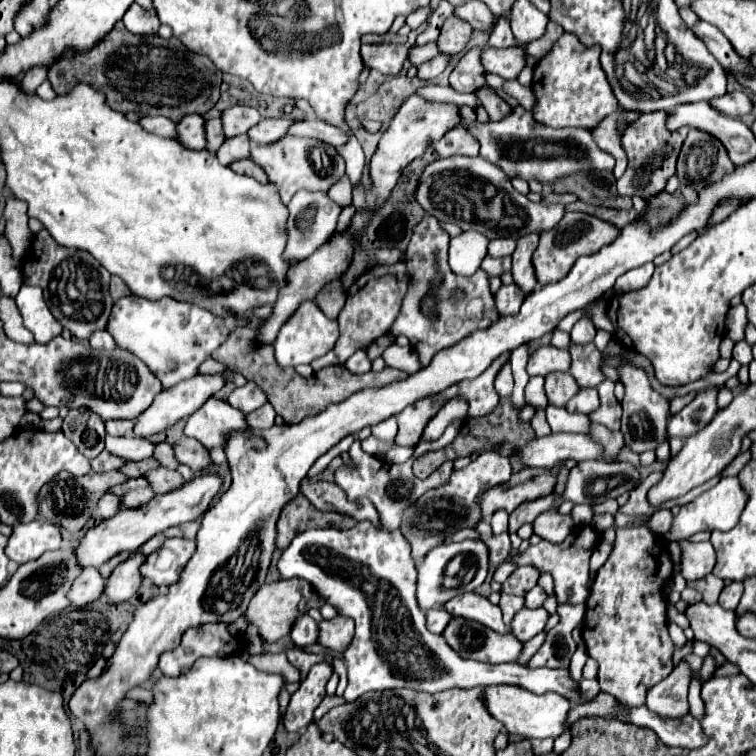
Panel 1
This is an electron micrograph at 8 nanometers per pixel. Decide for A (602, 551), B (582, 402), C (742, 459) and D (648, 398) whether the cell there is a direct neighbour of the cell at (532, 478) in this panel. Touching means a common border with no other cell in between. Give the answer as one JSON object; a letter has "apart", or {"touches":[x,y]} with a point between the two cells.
{"A":"apart","B":"apart","C":"apart","D":"apart"}

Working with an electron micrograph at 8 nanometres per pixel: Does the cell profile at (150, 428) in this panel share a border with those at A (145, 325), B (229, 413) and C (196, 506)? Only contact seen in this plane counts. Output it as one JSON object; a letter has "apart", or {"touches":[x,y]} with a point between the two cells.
{"A":{"touches":[181,381]},"B":{"touches":[198,407]},"C":"apart"}

